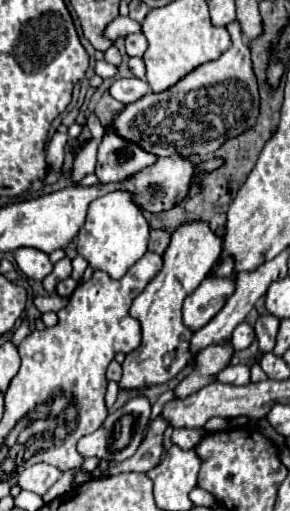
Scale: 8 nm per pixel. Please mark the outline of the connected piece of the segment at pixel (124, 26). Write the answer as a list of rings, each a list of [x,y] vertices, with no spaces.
[[[119,16],[119,18],[115,18],[115,20],[107,26],[105,36],[111,38],[111,40],[117,40],[117,38],[121,38],[121,36],[125,38],[125,36],[135,34],[135,32],[141,32],[141,24],[135,22],[133,18],[129,18],[129,16]]]

